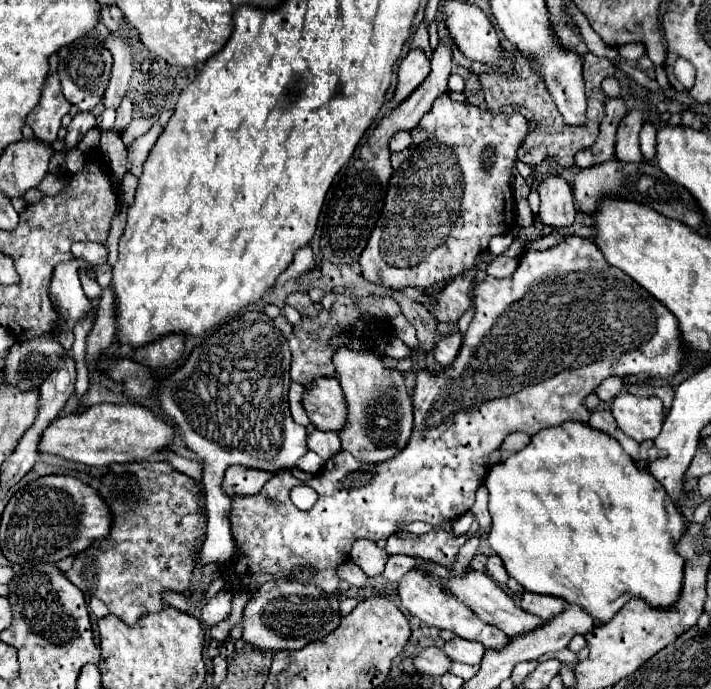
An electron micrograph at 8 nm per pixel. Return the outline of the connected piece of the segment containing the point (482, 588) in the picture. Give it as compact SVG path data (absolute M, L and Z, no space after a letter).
M415 566L415 570L417 570L419 574L423 574L423 576L429 576L429 578L433 576L435 580L443 582L443 588L445 588L451 596L455 596L455 600L459 600L461 604L469 606L475 614L479 614L479 616L481 616L483 620L487 620L489 624L501 628L503 632L507 632L507 636L511 636L511 638L515 638L515 636L519 636L519 634L523 634L523 632L529 632L529 630L537 628L539 624L543 624L537 616L523 612L523 610L503 592L503 588L501 588L493 578L489 578L485 572L479 572L479 570L471 570L471 568L469 568L463 576L439 578L439 576L435 576L433 572L425 570L423 566Z

